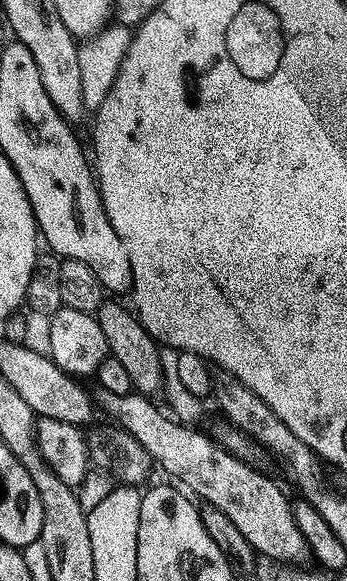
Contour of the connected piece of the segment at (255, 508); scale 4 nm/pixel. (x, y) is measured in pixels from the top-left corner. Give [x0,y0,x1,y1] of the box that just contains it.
[97,389,311,564]

